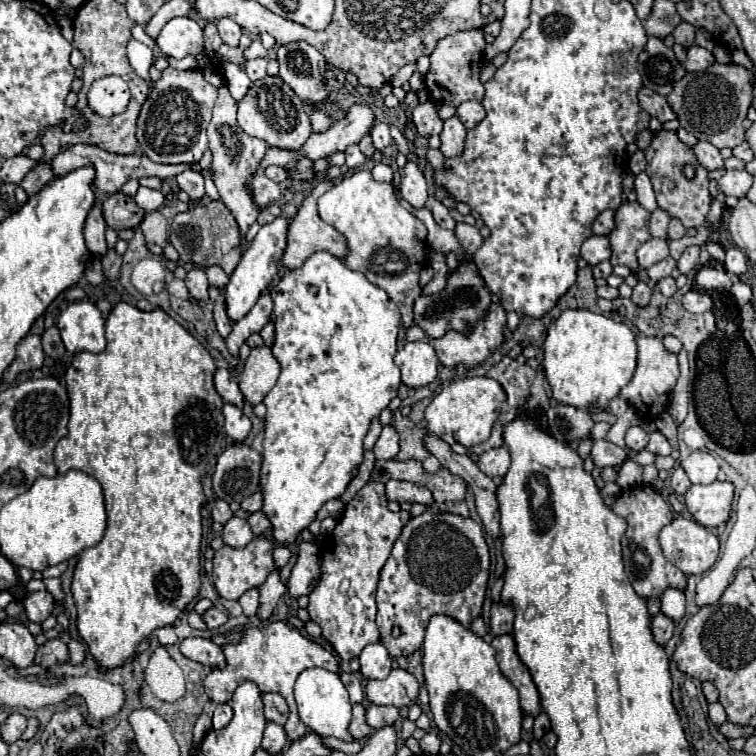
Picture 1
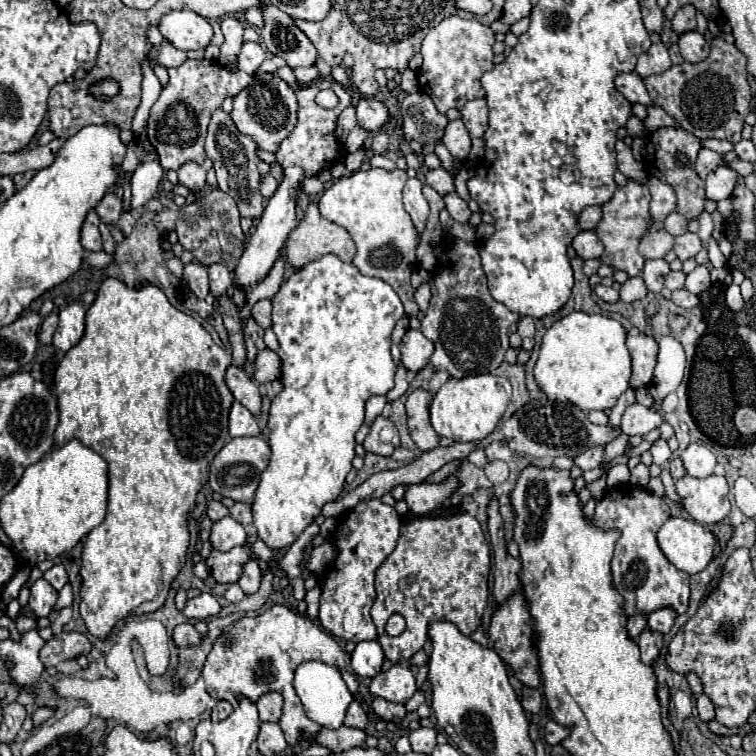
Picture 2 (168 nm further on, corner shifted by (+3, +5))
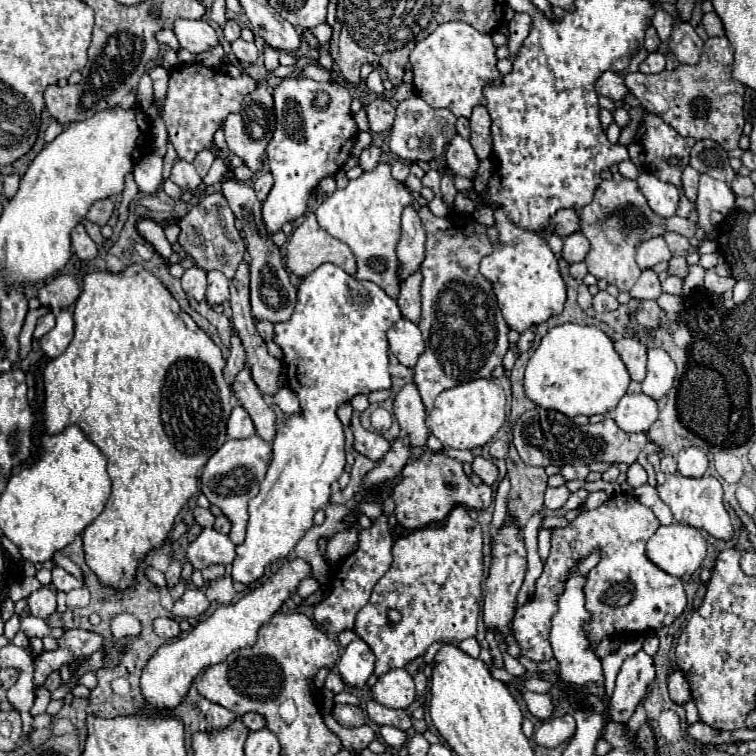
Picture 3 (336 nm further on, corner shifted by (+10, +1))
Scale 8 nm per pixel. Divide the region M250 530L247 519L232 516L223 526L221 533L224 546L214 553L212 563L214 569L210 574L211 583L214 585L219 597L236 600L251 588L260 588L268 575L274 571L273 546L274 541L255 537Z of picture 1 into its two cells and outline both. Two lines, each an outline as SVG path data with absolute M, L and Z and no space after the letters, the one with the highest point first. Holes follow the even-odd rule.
M232 516L223 526L221 538L224 541L224 546L241 549L254 539L255 535L252 533L247 519Z
M258 536L254 537L248 545L241 547L241 549L227 546L218 549L214 553L212 560L214 569L212 569L210 579L219 597L236 602L249 589L260 588L268 578L268 575L274 571L273 546L273 540Z

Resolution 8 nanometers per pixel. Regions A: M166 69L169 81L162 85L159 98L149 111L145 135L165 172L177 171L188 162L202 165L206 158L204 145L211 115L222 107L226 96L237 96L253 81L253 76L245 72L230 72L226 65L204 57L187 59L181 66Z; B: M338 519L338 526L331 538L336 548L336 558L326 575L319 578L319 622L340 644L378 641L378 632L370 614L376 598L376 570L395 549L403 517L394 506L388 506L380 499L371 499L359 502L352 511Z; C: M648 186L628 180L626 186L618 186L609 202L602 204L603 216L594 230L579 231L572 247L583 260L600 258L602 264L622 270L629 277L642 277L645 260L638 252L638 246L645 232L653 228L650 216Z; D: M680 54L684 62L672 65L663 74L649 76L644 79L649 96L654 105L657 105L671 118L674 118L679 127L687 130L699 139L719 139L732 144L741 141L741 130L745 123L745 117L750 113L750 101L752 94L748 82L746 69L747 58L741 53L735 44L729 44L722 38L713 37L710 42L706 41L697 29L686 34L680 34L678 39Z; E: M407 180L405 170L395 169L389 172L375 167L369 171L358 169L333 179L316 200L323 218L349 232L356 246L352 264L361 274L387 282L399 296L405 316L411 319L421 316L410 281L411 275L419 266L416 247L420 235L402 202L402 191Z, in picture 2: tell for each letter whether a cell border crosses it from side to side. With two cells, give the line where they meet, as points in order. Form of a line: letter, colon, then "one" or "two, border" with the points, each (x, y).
A: one
B: one
C: two, border (594, 230), (603, 246), (600, 257)
D: two, border (709, 42), (709, 52), (704, 59), (697, 62), (684, 62)
E: one

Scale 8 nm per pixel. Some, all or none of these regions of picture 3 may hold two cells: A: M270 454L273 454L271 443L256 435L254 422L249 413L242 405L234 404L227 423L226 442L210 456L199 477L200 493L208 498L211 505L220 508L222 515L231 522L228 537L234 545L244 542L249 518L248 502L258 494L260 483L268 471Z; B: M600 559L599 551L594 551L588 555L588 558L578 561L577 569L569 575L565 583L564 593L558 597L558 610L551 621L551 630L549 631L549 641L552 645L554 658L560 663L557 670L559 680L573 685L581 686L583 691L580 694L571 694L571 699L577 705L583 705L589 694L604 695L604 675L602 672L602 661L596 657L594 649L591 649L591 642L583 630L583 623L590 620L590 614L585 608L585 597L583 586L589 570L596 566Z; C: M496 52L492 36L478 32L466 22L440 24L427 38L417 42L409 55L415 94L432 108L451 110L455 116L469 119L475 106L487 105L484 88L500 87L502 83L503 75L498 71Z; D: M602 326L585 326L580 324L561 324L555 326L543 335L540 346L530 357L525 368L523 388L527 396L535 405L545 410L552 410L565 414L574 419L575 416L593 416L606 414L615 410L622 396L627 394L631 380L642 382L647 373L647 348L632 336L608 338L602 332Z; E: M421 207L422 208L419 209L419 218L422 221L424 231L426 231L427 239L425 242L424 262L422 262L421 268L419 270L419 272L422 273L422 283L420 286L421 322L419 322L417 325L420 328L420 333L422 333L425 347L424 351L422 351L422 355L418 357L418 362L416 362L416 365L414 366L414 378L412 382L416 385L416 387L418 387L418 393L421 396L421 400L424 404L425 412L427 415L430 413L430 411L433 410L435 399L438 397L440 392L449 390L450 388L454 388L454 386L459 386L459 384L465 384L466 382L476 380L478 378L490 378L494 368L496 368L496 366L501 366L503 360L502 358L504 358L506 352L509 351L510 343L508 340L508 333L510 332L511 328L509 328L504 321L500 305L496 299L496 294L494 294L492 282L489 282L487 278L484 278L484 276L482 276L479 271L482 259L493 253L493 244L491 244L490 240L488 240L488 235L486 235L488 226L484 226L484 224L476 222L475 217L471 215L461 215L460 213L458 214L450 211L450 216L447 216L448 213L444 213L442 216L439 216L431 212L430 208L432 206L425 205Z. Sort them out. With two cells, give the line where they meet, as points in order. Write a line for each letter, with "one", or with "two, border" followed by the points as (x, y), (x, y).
A: two, border (255, 435), (241, 437), (227, 439)
B: one
C: one
D: two, border (614, 338), (612, 341), (613, 348), (631, 379)
E: one

